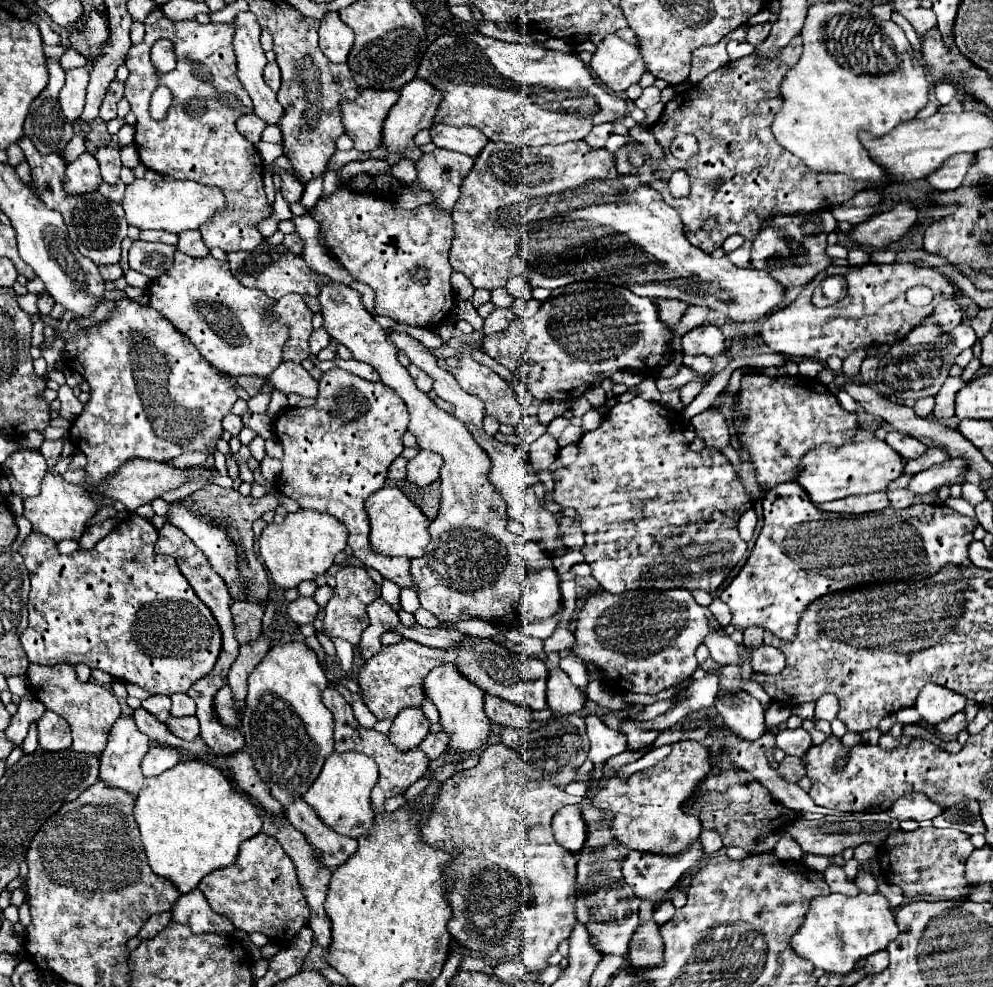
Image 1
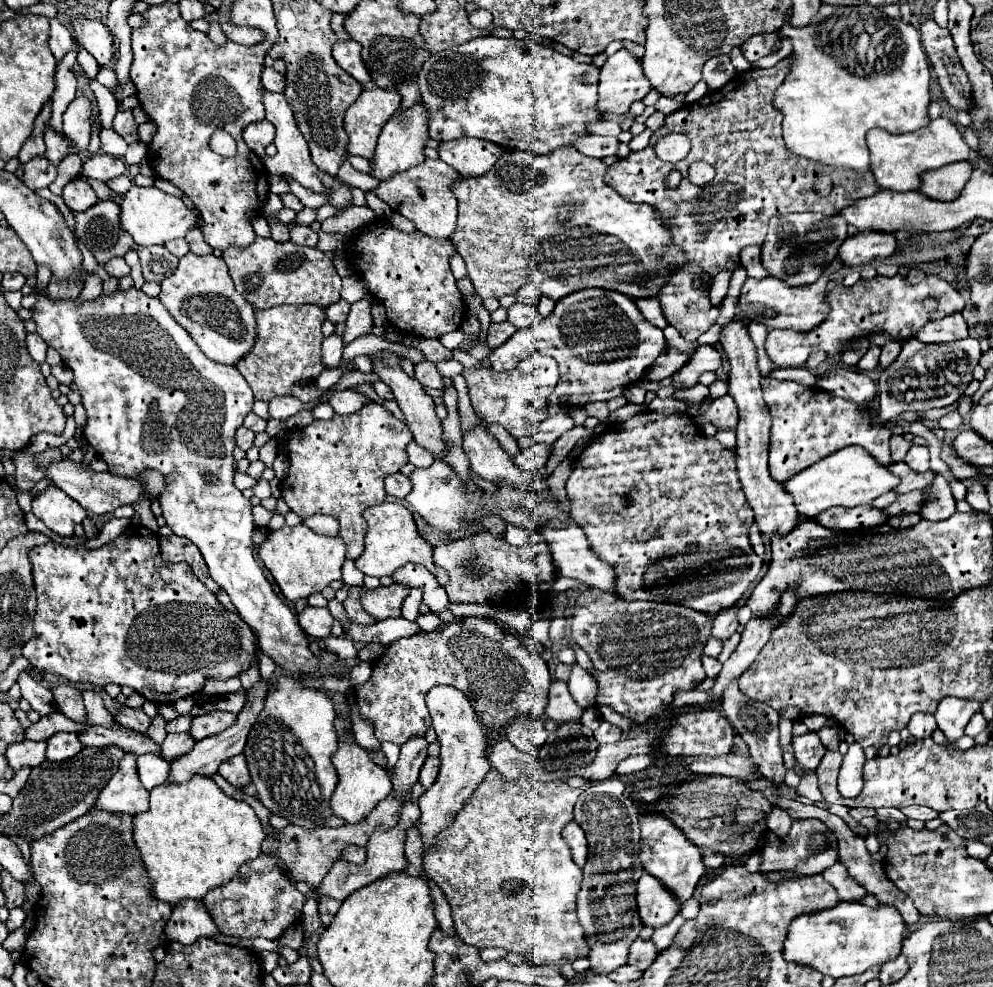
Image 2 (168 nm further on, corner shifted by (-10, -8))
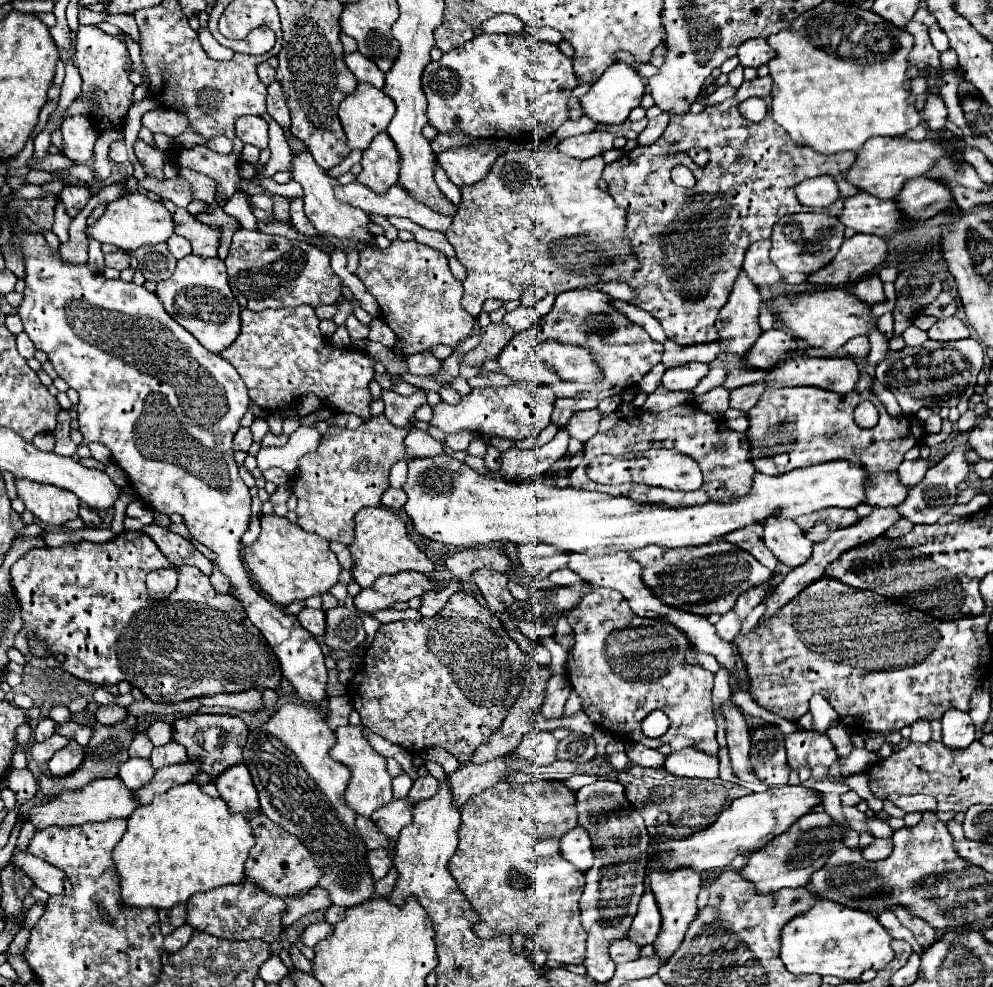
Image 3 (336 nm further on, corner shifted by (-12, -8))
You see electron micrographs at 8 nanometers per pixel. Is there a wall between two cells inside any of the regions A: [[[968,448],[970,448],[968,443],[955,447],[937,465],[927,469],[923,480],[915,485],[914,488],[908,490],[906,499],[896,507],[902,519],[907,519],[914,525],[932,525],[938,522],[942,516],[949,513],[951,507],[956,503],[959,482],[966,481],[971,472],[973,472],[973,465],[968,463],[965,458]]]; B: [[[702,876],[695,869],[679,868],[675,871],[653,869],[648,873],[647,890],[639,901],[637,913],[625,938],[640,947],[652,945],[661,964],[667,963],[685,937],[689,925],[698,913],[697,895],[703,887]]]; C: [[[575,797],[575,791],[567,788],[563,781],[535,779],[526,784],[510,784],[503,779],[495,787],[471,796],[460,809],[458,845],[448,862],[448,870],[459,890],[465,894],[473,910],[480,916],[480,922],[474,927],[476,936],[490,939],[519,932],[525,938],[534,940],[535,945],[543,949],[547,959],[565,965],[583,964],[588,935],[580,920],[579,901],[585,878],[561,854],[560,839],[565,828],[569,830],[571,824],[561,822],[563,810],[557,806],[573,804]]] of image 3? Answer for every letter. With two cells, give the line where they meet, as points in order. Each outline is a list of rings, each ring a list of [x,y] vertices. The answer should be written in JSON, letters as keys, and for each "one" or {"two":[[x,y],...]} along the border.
{"A":"one","B":{"two":[[648,888],[656,901],[660,914],[660,930],[652,945]]},"C":"one"}

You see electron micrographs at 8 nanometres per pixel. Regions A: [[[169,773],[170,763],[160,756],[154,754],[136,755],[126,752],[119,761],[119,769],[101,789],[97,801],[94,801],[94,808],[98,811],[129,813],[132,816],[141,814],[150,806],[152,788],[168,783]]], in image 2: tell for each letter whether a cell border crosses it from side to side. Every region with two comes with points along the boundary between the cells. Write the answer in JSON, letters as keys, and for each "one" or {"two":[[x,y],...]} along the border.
{"A":{"two":[[137,755],[135,761],[136,772],[142,784],[149,791]]}}

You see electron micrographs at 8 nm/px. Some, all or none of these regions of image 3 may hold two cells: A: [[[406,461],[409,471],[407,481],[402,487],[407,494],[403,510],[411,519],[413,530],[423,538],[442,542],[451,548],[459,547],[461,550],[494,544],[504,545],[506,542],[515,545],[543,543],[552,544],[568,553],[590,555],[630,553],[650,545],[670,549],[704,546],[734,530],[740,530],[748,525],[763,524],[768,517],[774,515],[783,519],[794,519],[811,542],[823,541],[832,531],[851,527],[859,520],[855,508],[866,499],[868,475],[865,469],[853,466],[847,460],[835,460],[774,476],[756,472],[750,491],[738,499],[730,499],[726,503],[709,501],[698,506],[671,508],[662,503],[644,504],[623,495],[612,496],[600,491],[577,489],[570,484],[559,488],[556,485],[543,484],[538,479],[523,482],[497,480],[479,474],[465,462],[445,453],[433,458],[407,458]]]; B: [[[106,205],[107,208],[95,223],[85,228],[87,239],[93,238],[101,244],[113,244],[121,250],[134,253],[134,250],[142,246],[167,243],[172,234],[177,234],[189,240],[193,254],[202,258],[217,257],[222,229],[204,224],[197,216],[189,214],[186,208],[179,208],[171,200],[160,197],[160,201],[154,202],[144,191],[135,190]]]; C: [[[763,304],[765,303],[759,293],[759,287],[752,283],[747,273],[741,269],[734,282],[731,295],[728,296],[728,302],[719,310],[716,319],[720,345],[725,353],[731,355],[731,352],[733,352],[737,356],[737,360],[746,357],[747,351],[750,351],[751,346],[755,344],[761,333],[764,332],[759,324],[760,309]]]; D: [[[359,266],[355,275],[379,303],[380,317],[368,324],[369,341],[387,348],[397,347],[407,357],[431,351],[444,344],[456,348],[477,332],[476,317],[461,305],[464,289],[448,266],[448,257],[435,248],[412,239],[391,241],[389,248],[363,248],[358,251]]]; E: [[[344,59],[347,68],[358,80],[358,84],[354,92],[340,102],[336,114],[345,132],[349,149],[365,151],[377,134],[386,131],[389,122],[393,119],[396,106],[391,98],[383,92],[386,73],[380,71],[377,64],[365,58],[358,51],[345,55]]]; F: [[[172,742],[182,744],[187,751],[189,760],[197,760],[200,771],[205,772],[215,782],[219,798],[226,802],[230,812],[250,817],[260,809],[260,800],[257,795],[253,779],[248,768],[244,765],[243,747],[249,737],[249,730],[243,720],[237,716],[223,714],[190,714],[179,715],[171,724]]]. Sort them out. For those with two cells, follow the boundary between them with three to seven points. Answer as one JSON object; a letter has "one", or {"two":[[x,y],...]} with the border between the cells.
{"A":{"two":[[854,509],[852,507],[829,506],[799,515],[794,519]]},"B":{"two":[[160,200],[173,221],[174,233]]},"C":"one","D":{"two":[[381,316],[382,321],[395,335],[395,345]]},"E":{"two":[[358,82],[370,83],[376,88],[381,89]]},"F":{"two":[[243,763],[235,763],[223,771],[214,781]]}}

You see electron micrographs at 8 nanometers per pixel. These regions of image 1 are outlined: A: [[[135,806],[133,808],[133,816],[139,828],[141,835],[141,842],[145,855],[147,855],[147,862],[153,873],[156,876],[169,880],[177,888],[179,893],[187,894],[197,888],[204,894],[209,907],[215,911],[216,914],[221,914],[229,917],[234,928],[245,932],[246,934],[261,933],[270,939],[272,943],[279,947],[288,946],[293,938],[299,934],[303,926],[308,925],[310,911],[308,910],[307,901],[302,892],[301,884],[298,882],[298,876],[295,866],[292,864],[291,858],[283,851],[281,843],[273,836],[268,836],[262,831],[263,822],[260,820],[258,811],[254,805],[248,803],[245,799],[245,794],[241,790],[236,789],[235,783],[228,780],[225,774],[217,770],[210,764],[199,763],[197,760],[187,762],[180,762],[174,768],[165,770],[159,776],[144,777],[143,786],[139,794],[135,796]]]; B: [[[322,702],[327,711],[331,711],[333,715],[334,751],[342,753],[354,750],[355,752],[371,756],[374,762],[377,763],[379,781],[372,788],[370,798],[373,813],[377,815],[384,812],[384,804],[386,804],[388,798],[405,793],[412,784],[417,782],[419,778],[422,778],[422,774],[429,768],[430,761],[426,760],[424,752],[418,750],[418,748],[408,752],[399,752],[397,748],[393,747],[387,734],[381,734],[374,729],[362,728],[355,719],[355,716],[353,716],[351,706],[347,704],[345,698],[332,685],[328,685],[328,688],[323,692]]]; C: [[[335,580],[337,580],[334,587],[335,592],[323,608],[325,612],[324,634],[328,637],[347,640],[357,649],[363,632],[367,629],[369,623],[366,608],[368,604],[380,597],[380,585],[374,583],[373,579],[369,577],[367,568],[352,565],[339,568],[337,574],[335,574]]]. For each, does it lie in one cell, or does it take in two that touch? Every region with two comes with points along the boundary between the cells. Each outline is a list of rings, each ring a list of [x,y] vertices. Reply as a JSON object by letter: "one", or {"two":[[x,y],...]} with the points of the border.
{"A":{"two":[[262,831],[245,839],[239,845],[234,860],[208,873],[197,887]]},"B":"one","C":"one"}

